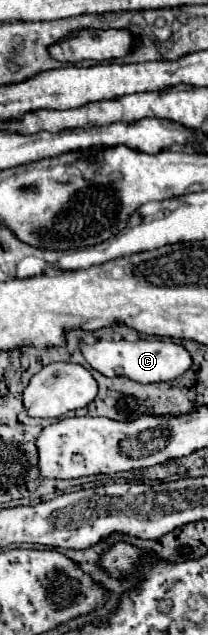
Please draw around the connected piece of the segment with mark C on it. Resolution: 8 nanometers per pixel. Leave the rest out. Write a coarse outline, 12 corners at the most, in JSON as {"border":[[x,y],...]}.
{"border":[[172,341],[82,345],[106,377],[174,381],[192,365]]}

